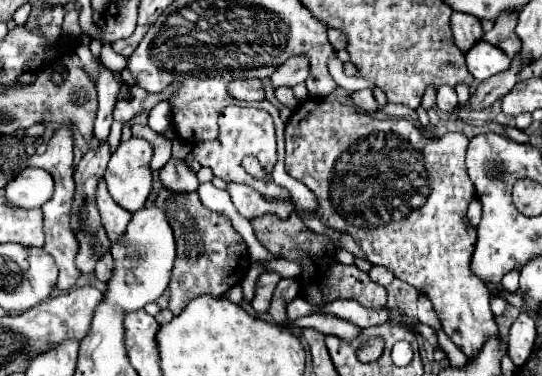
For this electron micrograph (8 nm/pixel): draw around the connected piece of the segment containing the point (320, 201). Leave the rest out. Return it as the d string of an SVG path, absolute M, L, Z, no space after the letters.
M309 97L305 101L301 101L301 105L297 109L293 109L289 123L285 127L285 143L287 143L287 157L285 157L285 169L287 173L301 181L303 185L307 185L313 195L317 197L317 209L315 215L329 227L335 229L339 233L347 233L355 239L355 243L363 249L363 253L367 255L367 261L373 265L383 265L387 269L391 269L395 273L397 279L407 281L409 285L417 287L419 293L427 295L429 301L435 307L437 317L441 319L441 325L445 329L445 333L453 339L453 343L471 359L473 355L477 355L477 351L481 349L481 345L489 339L497 335L497 325L493 319L493 313L489 309L489 289L485 283L481 283L481 279L477 279L477 275L473 275L471 271L471 255L475 249L475 229L469 225L467 221L467 207L469 203L475 199L475 187L467 175L467 167L465 167L465 151L469 145L469 139L463 133L447 133L443 137L425 137L419 127L415 127L411 121L407 119L385 119L385 121L377 121L361 111L357 111L353 105L343 105L339 101L329 101L323 97Z

